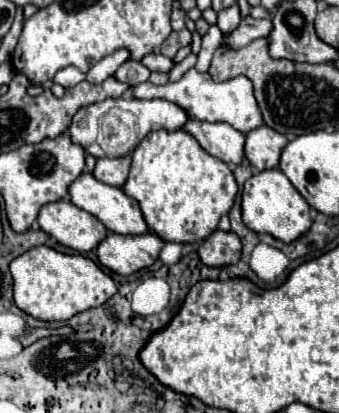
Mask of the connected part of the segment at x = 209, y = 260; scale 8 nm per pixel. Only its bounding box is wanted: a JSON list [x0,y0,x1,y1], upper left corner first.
[197,230,241,266]

